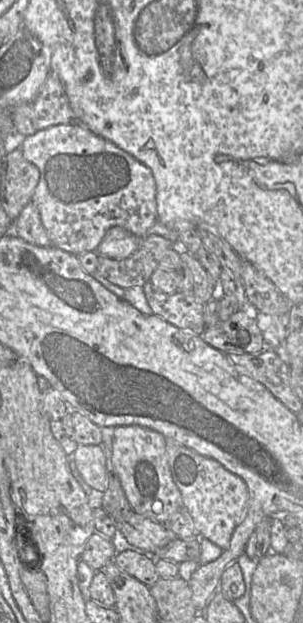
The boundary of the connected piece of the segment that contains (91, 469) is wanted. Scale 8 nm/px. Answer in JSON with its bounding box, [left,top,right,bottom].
[72,445,108,492]

